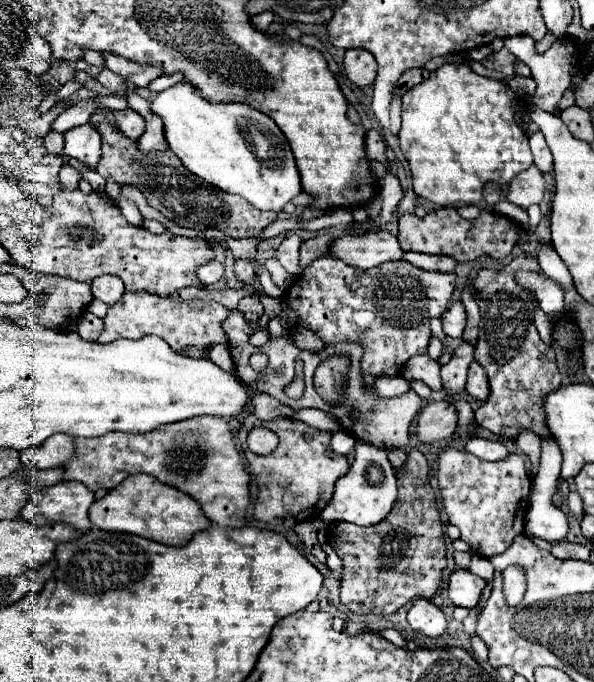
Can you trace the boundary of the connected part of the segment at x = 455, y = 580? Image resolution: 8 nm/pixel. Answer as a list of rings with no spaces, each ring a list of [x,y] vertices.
[[[456,570],[450,574],[448,582],[448,594],[454,606],[460,608],[476,608],[478,600],[482,596],[486,582],[480,576],[474,576],[470,570]]]

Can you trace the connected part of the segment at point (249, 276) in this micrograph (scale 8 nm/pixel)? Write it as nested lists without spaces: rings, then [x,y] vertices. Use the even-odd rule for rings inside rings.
[[[236,260],[236,262],[234,262],[234,272],[236,272],[236,276],[238,276],[244,284],[250,284],[250,282],[256,278],[256,274],[254,274],[254,264],[252,264],[250,260]]]

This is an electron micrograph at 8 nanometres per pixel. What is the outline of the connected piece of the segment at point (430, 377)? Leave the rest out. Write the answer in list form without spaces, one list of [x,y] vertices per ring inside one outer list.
[[[428,354],[412,356],[408,364],[402,370],[402,376],[406,380],[422,380],[428,384],[432,390],[442,390],[442,380],[440,380],[440,364],[432,360]]]

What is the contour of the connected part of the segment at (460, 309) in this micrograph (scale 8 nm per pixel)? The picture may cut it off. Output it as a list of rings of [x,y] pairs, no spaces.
[[[458,300],[454,302],[444,314],[442,314],[442,324],[444,324],[444,332],[452,338],[460,338],[464,328],[466,328],[466,310],[464,304]]]

